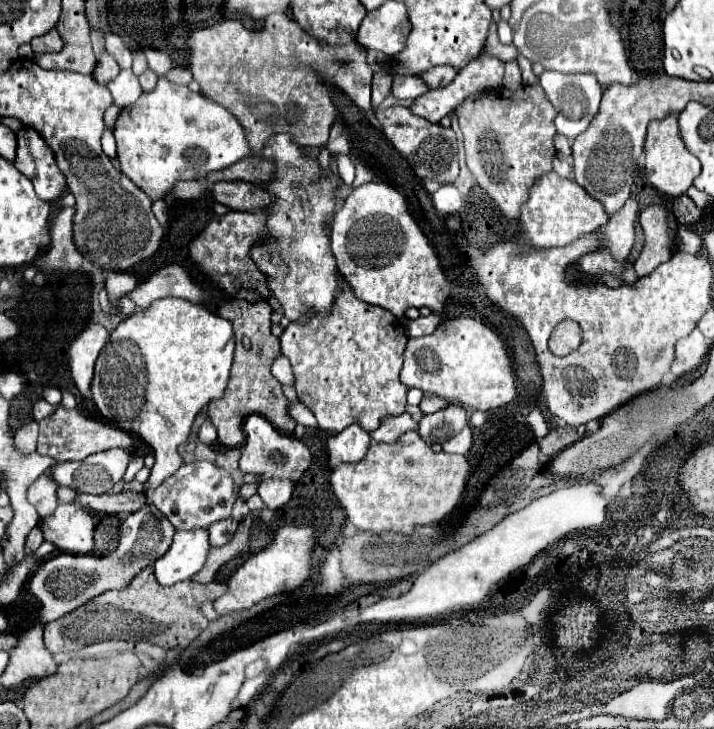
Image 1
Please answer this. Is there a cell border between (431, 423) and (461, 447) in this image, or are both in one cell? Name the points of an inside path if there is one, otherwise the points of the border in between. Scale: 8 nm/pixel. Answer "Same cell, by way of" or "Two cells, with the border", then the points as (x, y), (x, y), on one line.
Two cells, with the border (442, 445), (444, 444), (444, 442), (450, 440), (450, 438), (456, 436), (456, 434), (459, 434), (467, 425), (469, 425)

